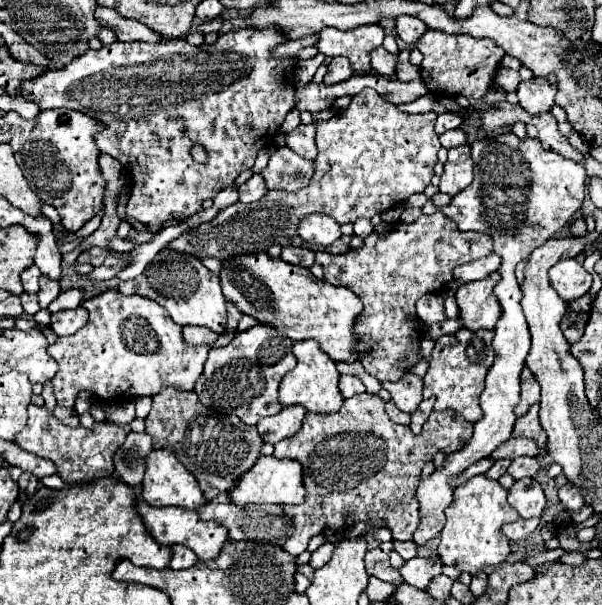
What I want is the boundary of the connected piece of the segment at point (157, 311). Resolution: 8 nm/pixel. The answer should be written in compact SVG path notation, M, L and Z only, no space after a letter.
M105 291L89 301L83 303L89 311L89 321L85 327L81 327L75 335L61 337L55 345L49 345L49 355L57 361L59 371L51 379L53 391L57 397L57 403L61 407L73 409L73 401L79 391L93 393L99 401L121 405L129 403L137 397L155 395L161 387L181 387L183 391L191 391L195 381L199 379L203 371L203 361L207 359L207 353L212 348L218 348L229 344L238 334L220 334L212 345L187 345L183 341L181 327L169 319L169 313L165 307L151 299L141 299L139 295L119 295L119 291Z

